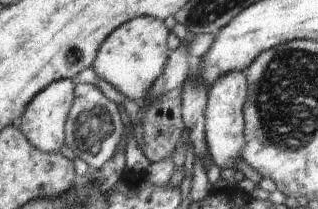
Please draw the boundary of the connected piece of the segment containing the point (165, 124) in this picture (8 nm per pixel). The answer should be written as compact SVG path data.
M182 87L167 96L159 96L147 107L142 118L142 152L150 163L168 160L177 145L185 141L186 127L182 120Z

